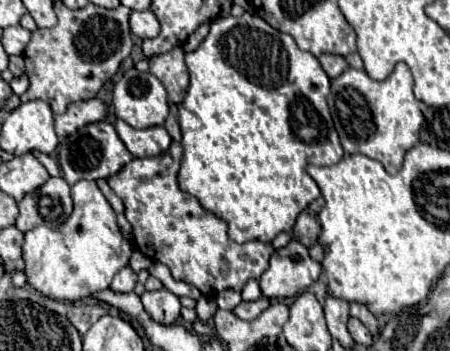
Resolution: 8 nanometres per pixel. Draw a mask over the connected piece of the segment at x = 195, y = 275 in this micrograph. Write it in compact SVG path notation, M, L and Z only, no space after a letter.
M171 141L169 149L161 155L133 159L109 179L109 187L125 205L125 217L133 227L137 249L149 259L167 265L173 279L195 285L211 299L223 289L241 291L249 279L257 281L267 271L275 247L263 241L235 243L227 235L227 223L223 219L205 211L193 195L179 189L177 173L181 157L181 143Z

